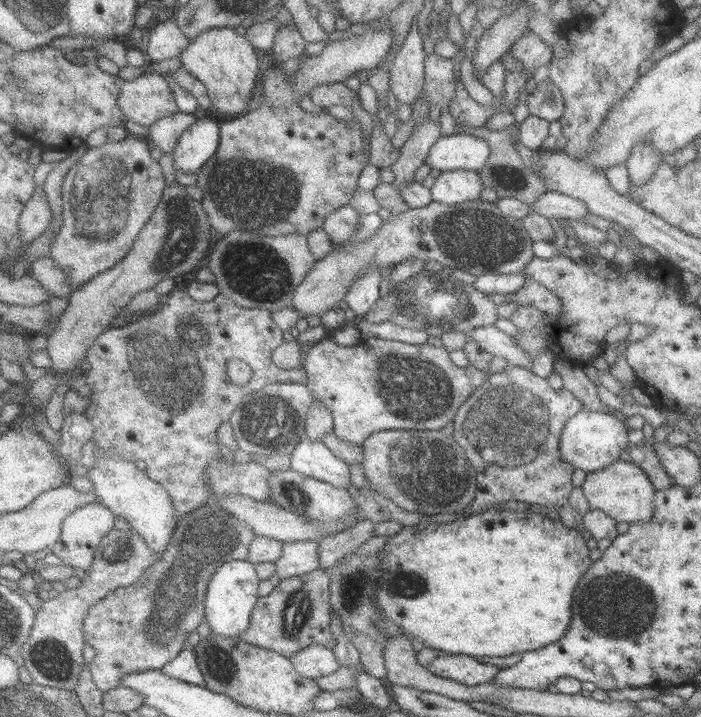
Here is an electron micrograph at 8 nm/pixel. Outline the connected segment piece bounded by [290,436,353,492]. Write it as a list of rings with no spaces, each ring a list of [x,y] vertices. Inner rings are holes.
[[[306,436],[291,455],[290,468],[301,474],[328,482],[328,485],[343,492],[349,492],[349,487],[353,485],[348,464],[323,441]]]

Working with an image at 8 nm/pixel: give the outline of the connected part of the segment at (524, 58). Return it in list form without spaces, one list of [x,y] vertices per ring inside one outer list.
[[[523,35],[510,50],[514,58],[518,58],[532,73],[539,67],[549,64],[553,57],[551,46],[546,46],[539,35]]]

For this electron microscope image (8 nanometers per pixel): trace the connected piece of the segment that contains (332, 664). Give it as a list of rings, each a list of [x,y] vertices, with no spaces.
[[[312,645],[300,650],[290,658],[299,674],[307,678],[321,678],[337,672],[342,666],[334,649],[322,645]]]

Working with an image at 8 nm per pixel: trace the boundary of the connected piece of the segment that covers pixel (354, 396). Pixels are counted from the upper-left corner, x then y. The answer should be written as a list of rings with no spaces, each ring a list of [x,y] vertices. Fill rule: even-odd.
[[[372,336],[362,339],[358,346],[351,347],[341,346],[333,338],[325,338],[308,348],[307,354],[304,366],[309,376],[307,386],[315,399],[331,410],[337,436],[358,445],[371,438],[371,434],[383,430],[441,431],[449,422],[454,423],[460,408],[491,376],[472,365],[467,368],[457,366],[451,360],[443,339],[437,336],[429,336],[425,345]]]

